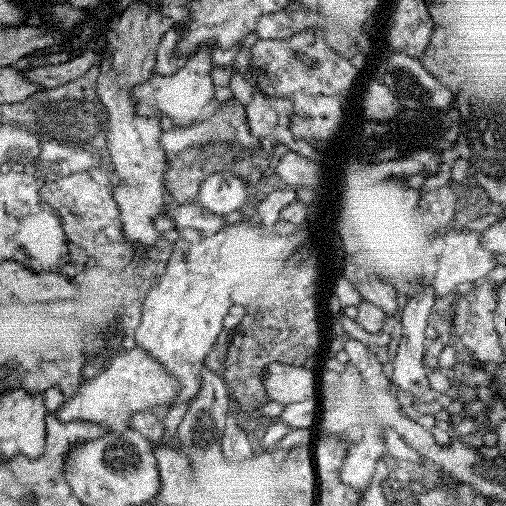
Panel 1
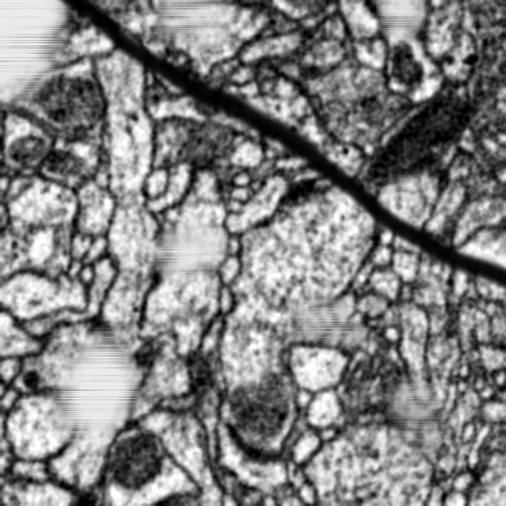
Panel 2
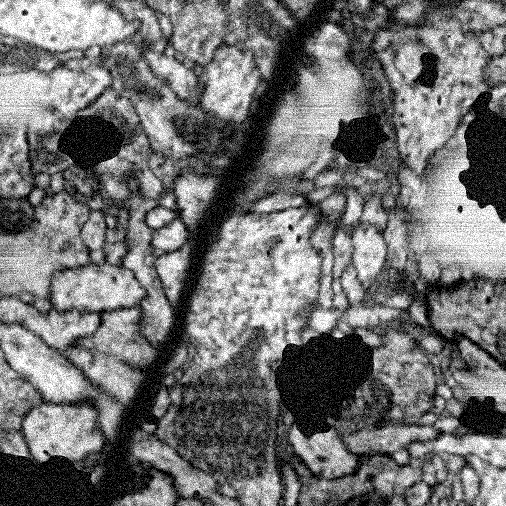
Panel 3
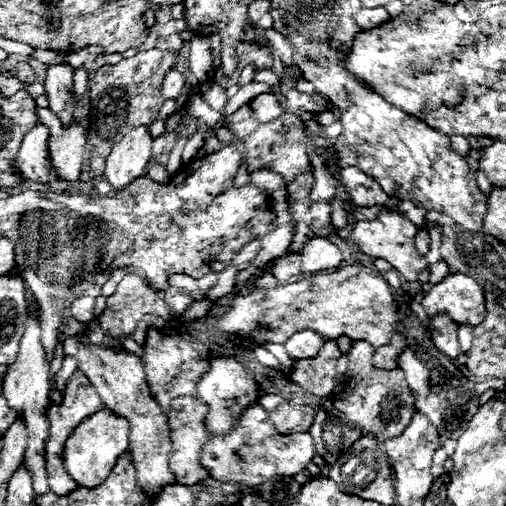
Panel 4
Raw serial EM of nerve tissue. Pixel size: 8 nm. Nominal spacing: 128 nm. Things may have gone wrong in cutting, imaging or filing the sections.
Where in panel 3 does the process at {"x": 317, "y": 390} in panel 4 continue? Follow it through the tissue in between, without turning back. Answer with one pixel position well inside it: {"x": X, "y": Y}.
{"x": 157, "y": 218}

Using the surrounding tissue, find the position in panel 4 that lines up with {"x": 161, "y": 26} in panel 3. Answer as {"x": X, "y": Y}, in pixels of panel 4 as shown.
{"x": 492, "y": 384}

